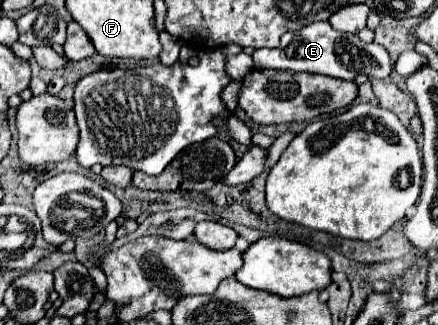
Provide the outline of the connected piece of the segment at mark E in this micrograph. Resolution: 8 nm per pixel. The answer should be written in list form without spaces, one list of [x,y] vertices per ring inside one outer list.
[[[315,22],[307,24],[301,30],[285,32],[281,36],[279,48],[261,48],[253,54],[255,68],[261,70],[293,70],[293,72],[311,72],[311,74],[325,74],[343,80],[355,80],[359,74],[369,78],[389,78],[393,66],[389,52],[375,42],[363,42],[357,34],[339,32],[331,28],[329,22]]]

